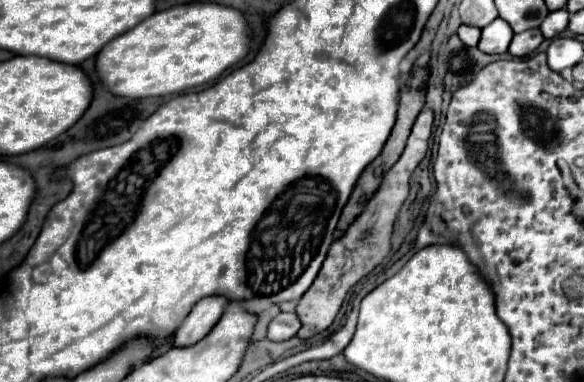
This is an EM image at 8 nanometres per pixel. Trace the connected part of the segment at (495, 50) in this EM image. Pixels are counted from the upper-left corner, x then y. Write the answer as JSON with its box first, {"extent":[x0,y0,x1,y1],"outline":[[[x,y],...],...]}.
{"extent":[478,18,514,54],"outline":[[[496,18],[492,24],[488,24],[482,30],[482,38],[478,42],[478,48],[486,54],[502,54],[508,50],[512,36],[514,36],[514,32],[510,32],[510,26],[502,18]]]}

